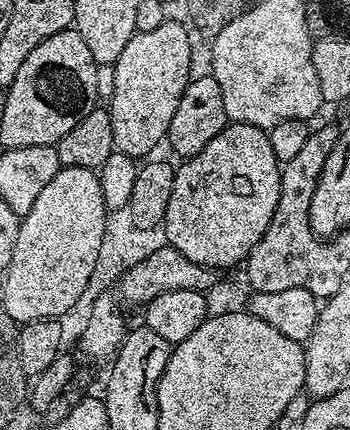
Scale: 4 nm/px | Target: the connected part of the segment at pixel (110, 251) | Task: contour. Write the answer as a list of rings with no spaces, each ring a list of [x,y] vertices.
[[[127,207],[108,211],[104,236],[101,239],[101,248],[97,253],[97,264],[94,266],[92,276],[89,277],[89,282],[85,285],[85,290],[78,297],[76,304],[58,318],[61,325],[61,341],[65,347],[78,344],[81,334],[85,333],[86,324],[89,322],[90,314],[93,313],[93,305],[97,298],[108,294],[133,265],[137,265],[138,262],[148,259],[159,249],[168,246],[167,239],[168,234],[165,233],[163,225],[155,225],[153,229],[137,229]]]

